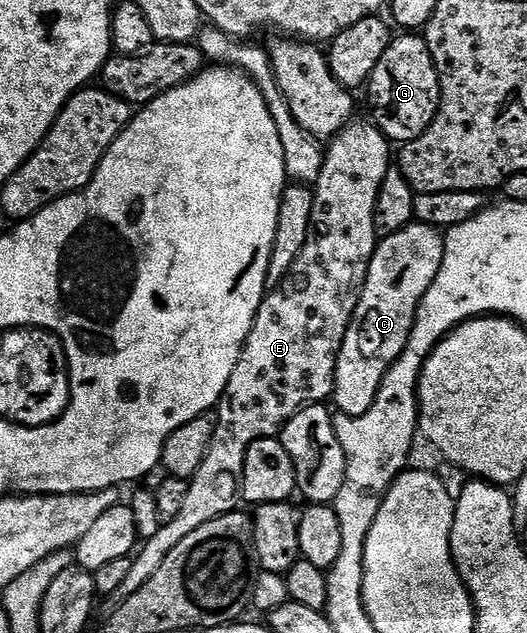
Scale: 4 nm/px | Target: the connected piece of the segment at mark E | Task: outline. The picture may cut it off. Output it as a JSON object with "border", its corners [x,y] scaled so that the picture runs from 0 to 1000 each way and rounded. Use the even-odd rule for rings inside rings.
{"border":[[[679,194],[658,196],[624,223],[617,235],[619,248],[607,269],[607,281],[592,292],[596,324],[577,395],[558,409],[550,431],[529,449],[518,450],[497,472],[463,553],[455,559],[455,572],[448,572],[448,585],[440,585],[440,597],[433,597],[433,610],[410,640],[414,671],[395,717],[387,730],[380,730],[380,742],[372,742],[368,757],[361,760],[357,787],[342,812],[313,823],[307,834],[296,837],[296,844],[288,844],[288,850],[275,853],[260,867],[235,919],[228,919],[228,932],[220,932],[205,945],[211,956],[233,954],[245,942],[258,938],[258,932],[266,932],[266,926],[273,926],[273,919],[281,919],[281,913],[288,913],[288,907],[304,900],[304,888],[311,888],[311,882],[319,882],[319,875],[326,875],[326,869],[334,869],[334,863],[342,863],[342,856],[349,856],[357,844],[380,837],[380,831],[387,831],[387,825],[402,825],[402,818],[417,818],[427,809],[446,807],[444,788],[450,791],[455,784],[463,724],[478,698],[526,690],[535,675],[573,645],[611,638],[632,627],[641,561],[687,469],[702,409],[710,404],[713,390],[710,333],[721,288],[729,288],[729,275],[736,275],[744,262],[742,223],[732,220],[715,196]]]}

